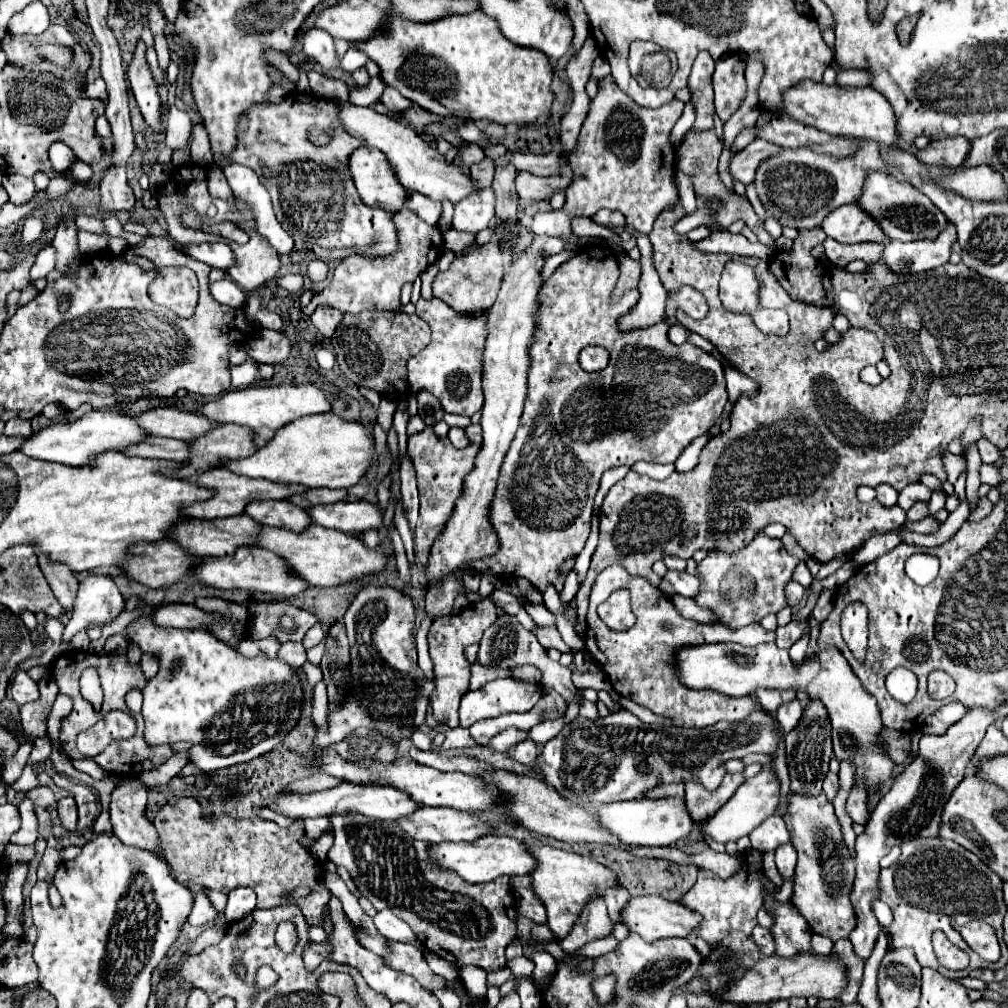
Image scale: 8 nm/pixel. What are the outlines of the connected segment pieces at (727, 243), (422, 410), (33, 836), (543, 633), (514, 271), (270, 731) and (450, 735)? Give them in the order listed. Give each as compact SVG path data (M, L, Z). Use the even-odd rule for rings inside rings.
M729 231L723 233L711 233L707 239L695 243L697 249L705 253L735 253L735 255L751 255L761 259L771 259L775 249L763 245L763 243L749 243L743 235L733 235Z
M429 391L417 393L417 411L419 411L419 415L421 415L421 419L425 421L427 427L433 427L445 415L439 399L435 399Z
M29 797L21 803L21 829L13 835L17 845L33 845L37 841L37 817L33 813L33 801Z
M537 625L537 627L533 629L533 633L535 633L537 641L539 641L545 649L555 647L555 649L559 649L561 653L571 651L571 649L565 645L565 641L561 639L561 635L559 635L559 631L557 631L555 627L539 627L539 625Z
M527 249L521 259L511 265L511 271L503 277L501 291L497 295L495 305L489 309L487 321L487 341L483 353L483 391L485 391L485 405L481 409L481 427L483 427L483 443L481 451L475 457L473 471L465 477L463 493L455 501L453 515L449 517L447 525L435 539L429 555L429 563L425 569L427 583L439 581L449 577L467 567L467 563L491 557L497 553L497 535L489 519L489 505L495 495L499 469L503 465L505 453L515 437L519 427L519 419L523 413L523 401L527 395L527 367L529 367L529 343L535 333L535 313L539 309L539 271L543 267L543 257L539 253L531 253Z
M141 617L139 621L133 621L133 623L127 627L127 631L129 631L129 641L131 641L131 643L139 645L139 649L141 649L143 653L151 653L151 655L159 657L159 663L161 663L157 677L153 677L153 679L147 683L147 687L143 689L143 711L141 711L141 713L143 713L143 721L145 721L143 737L145 737L145 743L147 743L147 745L163 745L163 743L173 745L173 743L177 743L177 741L189 741L189 743L193 743L193 747L191 747L191 763L197 765L197 767L199 767L201 771L205 771L205 773L213 773L213 771L217 771L217 769L225 769L225 767L231 767L231 765L235 765L235 763L245 763L245 761L251 761L251 759L255 759L255 757L259 757L259 755L271 751L273 747L277 747L277 745L285 739L285 735L287 735L287 733L295 727L295 723L299 721L299 715L301 715L301 695L303 695L303 693L301 693L301 685L299 685L297 673L295 673L289 665L285 665L283 661L279 661L277 657L275 657L275 659L269 659L269 657L259 655L259 657L255 657L255 659L247 659L247 657L243 657L237 649L233 649L233 647L221 643L219 639L215 639L215 637L213 637L209 631L205 631L205 629L163 629L163 627L153 625L149 617Z
M455 727L455 729L449 729L445 733L445 741L439 749L447 751L447 749L453 749L453 747L473 747L477 745L471 735L469 735L469 729L463 729L463 727Z

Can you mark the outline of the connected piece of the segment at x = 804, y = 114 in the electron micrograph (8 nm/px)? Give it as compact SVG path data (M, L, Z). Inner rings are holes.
M801 81L783 95L785 111L799 123L811 125L829 135L875 139L877 143L895 145L897 141L897 119L889 101L873 87L827 87L815 81Z

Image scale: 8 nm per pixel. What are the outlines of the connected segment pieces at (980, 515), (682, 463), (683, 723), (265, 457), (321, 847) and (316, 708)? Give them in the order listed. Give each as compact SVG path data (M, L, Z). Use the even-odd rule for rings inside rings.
M983 497L981 501L979 501L977 506L977 511L971 513L967 519L967 521L981 521L981 519L985 519L989 513L991 513L993 509L993 504L987 497Z
M707 433L707 435L701 435L701 437L697 437L697 439L693 439L693 441L691 441L691 445L689 445L687 449L683 449L683 453L679 455L679 459L675 461L677 471L681 471L681 473L691 471L691 469L697 465L699 453L701 453L701 449L705 447L705 443L707 443L709 439L711 439L711 435L709 435L709 433Z
M613 565L603 569L591 589L591 601L587 611L587 633L585 633L585 649L595 663L601 665L603 673L613 683L613 689L619 695L631 697L635 703L651 709L655 715L669 717L677 727L709 727L717 721L741 721L751 709L761 709L755 697L727 697L717 691L693 691L679 683L677 673L673 671L671 659L675 649L681 645L703 645L703 643L739 643L739 645L759 645L775 641L775 631L763 629L759 623L751 623L741 629L729 629L723 623L697 623L693 619L685 619L673 605L671 597L667 597L661 589L647 583L643 577L631 577L623 567ZM617 589L629 589L631 608L637 623L627 631L611 631L597 615L597 605L607 601L609 595Z
M335 413L307 415L281 427L267 447L257 449L255 455L225 463L225 469L277 483L301 483L311 489L349 489L371 469L373 447L373 435L361 421L347 421Z
M330 826L328 832L314 842L310 849L310 853L314 859L319 860L319 857L327 857L327 853L334 842L334 837L332 835L332 827Z
M323 681L313 691L313 723L315 731L327 731L327 689Z

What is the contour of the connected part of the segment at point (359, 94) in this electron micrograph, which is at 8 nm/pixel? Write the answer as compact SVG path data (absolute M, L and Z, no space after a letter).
M372 77L367 87L349 91L349 101L355 105L361 105L361 107L373 107L379 101L383 91L385 91L385 83L381 77Z

